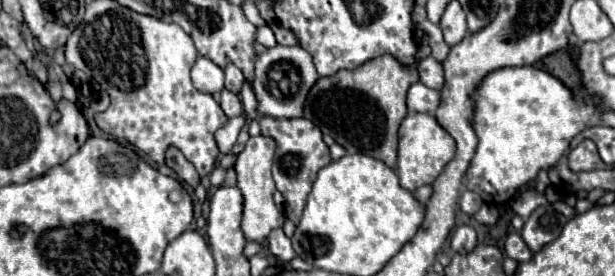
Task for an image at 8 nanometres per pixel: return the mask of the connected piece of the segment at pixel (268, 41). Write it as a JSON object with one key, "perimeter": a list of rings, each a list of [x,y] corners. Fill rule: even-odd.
{"perimeter":[[[259,26],[257,28],[257,32],[255,32],[255,40],[259,42],[259,44],[263,44],[263,46],[275,46],[277,42],[275,42],[275,36],[273,36],[273,32],[269,30],[269,26]]]}

